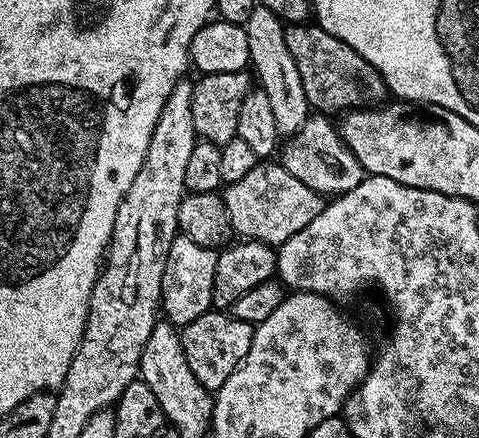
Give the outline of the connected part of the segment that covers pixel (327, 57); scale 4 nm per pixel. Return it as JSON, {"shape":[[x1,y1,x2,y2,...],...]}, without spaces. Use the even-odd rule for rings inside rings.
{"shape":[[305,21,285,26,286,45,298,65,302,77,302,89,306,89,306,101,316,113,347,113,353,109,367,109,389,98,390,92,384,83,384,76,366,57,362,57,346,41,326,33,315,22]]}

